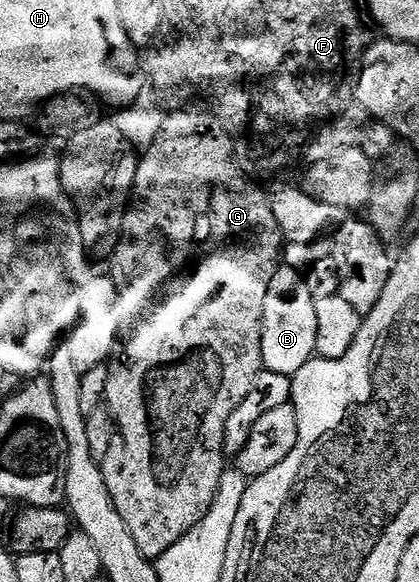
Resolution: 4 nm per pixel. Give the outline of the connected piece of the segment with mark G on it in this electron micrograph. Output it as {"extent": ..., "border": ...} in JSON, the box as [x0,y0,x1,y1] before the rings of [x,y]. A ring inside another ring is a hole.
{"extent":[100,108,283,560],"border":[[[197,108],[166,113],[163,128],[159,136],[155,136],[155,144],[151,144],[148,150],[140,155],[137,164],[131,201],[121,225],[121,238],[111,255],[111,277],[119,296],[119,350],[125,355],[121,359],[118,357],[109,366],[104,405],[113,417],[115,429],[111,448],[107,448],[107,456],[100,464],[103,480],[107,480],[107,492],[111,494],[111,500],[119,516],[123,516],[127,532],[131,532],[135,544],[139,544],[139,552],[143,552],[143,556],[150,560],[156,560],[163,552],[170,550],[184,534],[191,532],[191,528],[195,528],[199,520],[203,520],[205,513],[215,505],[217,489],[227,473],[227,420],[231,420],[231,412],[235,412],[235,408],[239,408],[239,404],[247,400],[255,380],[263,373],[263,304],[267,300],[267,288],[271,288],[271,280],[275,280],[275,272],[283,265],[283,239],[279,232],[279,224],[275,224],[275,212],[271,212],[269,194],[261,190],[264,189],[246,178],[237,165],[235,143],[229,131],[221,125],[219,119]]]}

